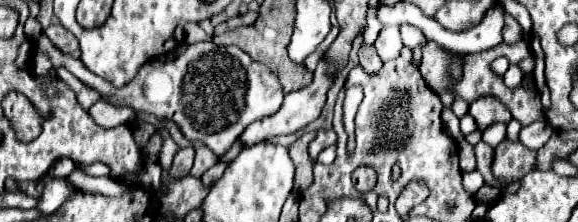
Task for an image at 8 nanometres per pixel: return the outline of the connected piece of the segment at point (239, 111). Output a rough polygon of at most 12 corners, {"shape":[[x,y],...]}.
{"shape":[[47,36],[35,52],[109,104],[142,106],[225,154],[283,104],[277,74],[237,46],[189,44],[123,88]]}

